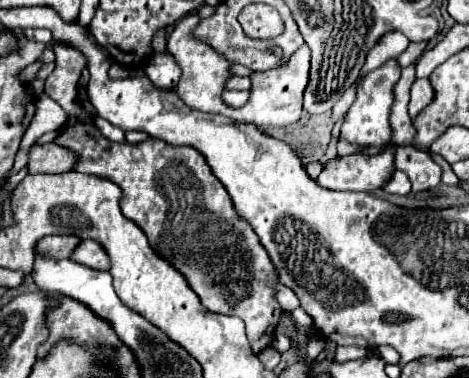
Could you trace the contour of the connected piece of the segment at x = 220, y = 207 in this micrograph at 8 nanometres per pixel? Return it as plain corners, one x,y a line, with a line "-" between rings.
56,44
52,50
56,54
56,68
46,78
44,90
50,98
54,98
64,108
68,116
62,126
62,132
54,138
54,144
60,144
76,152
78,162
72,168
74,172
96,174
100,178
112,180
114,184
122,188
120,208
124,216
136,222
146,232
152,248
186,276
190,288
198,294
204,308
208,308
210,312
238,316
244,320
250,346
254,354
260,354
264,348
272,344
278,316
282,312
278,302
274,300
276,274
268,254
260,246
258,236
254,234
250,224
240,220
238,214
234,212
232,200
226,188
222,186
222,182
212,174
204,156
192,146
172,146
160,138
150,138
142,144
116,144
104,138
94,124
94,114
86,112
82,104
78,102
78,78
80,78
80,72
84,70
84,56
78,50
62,46
62,44

